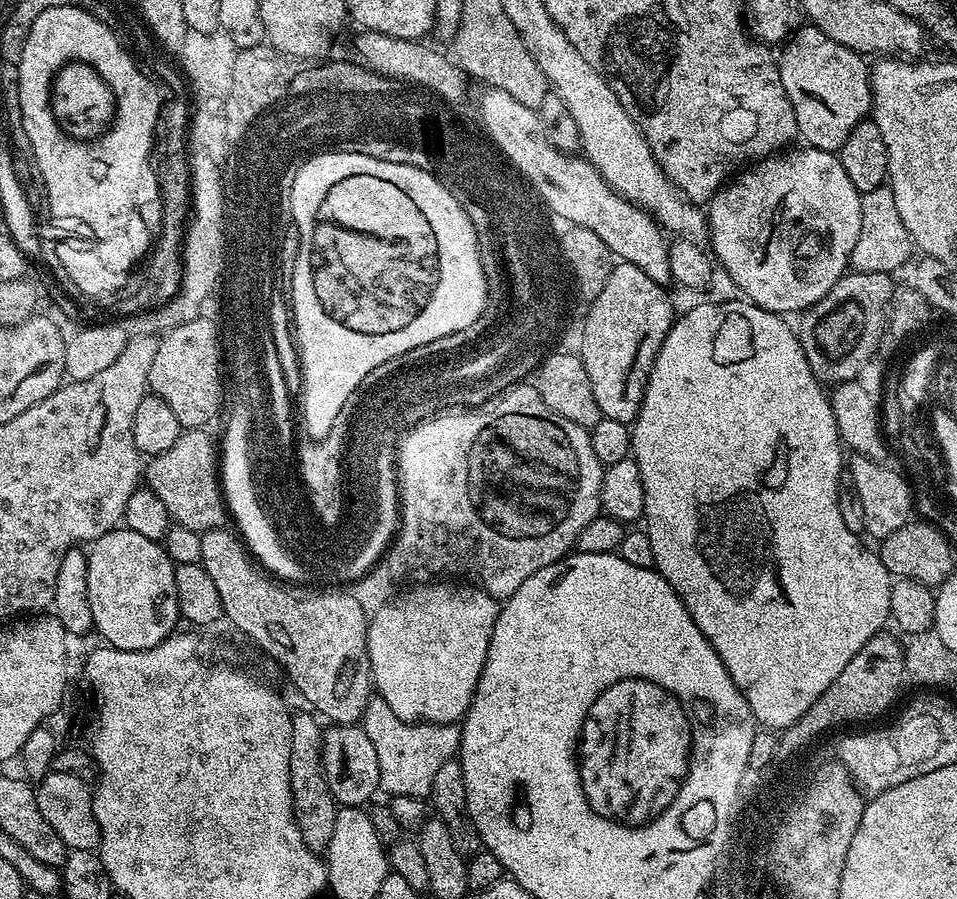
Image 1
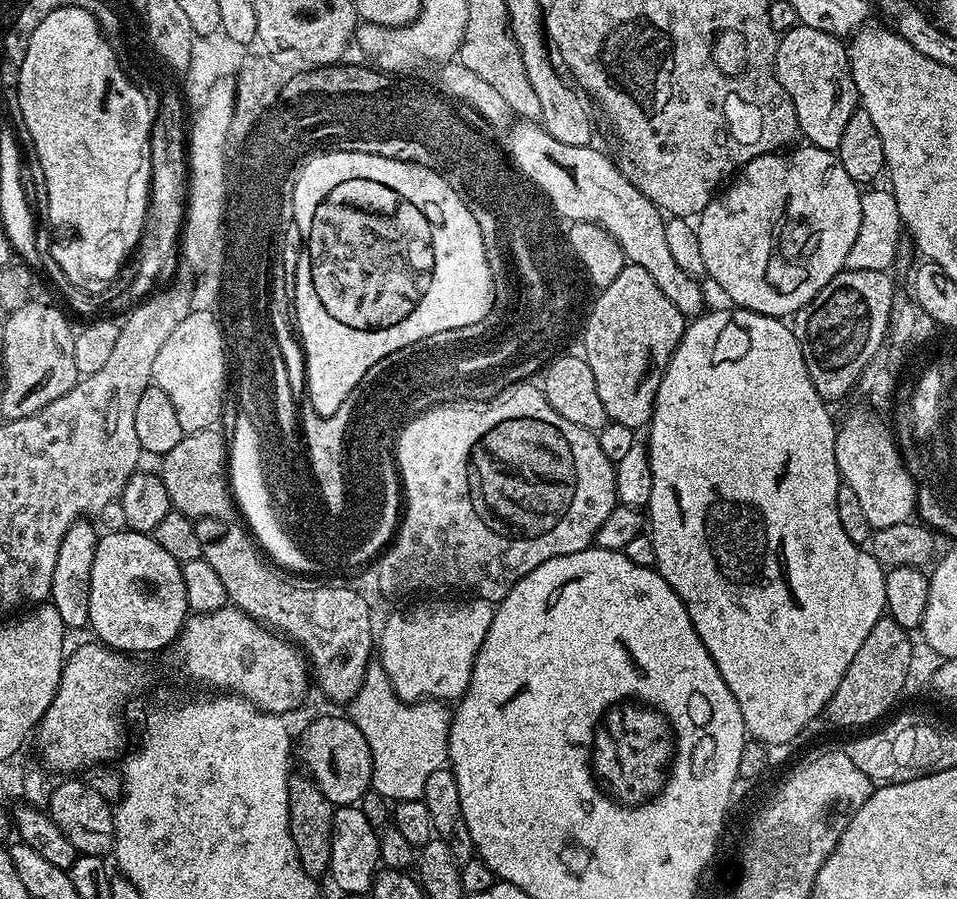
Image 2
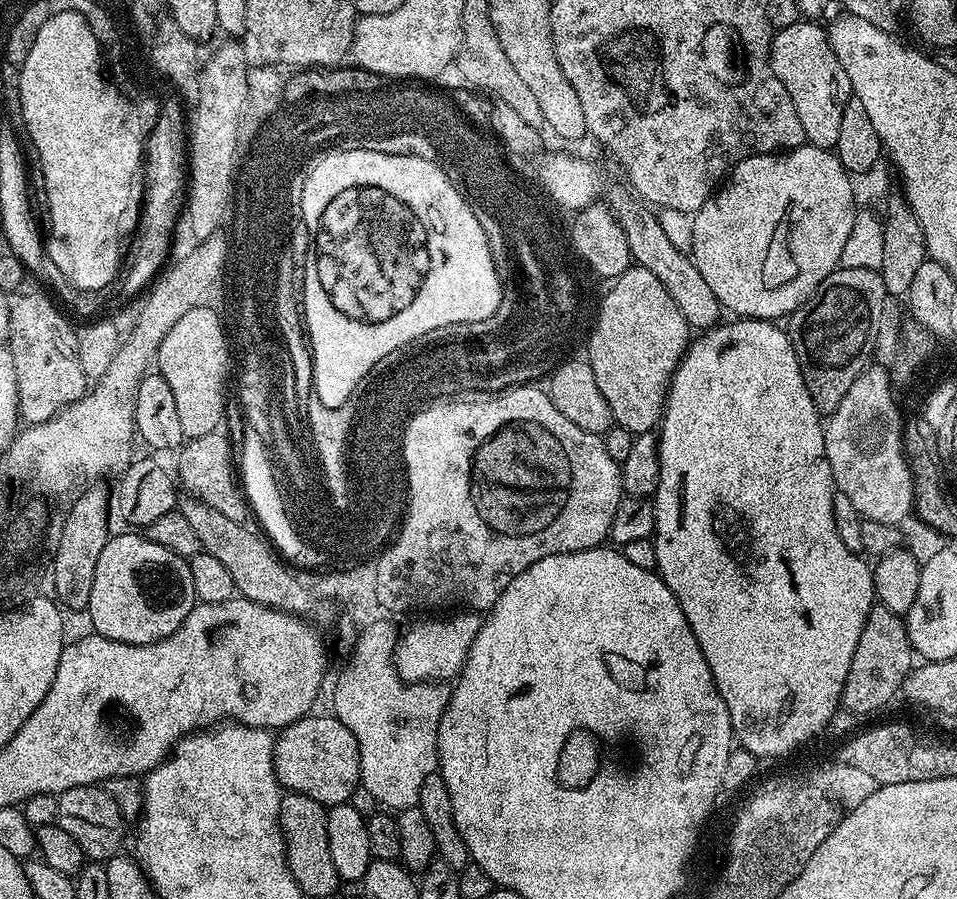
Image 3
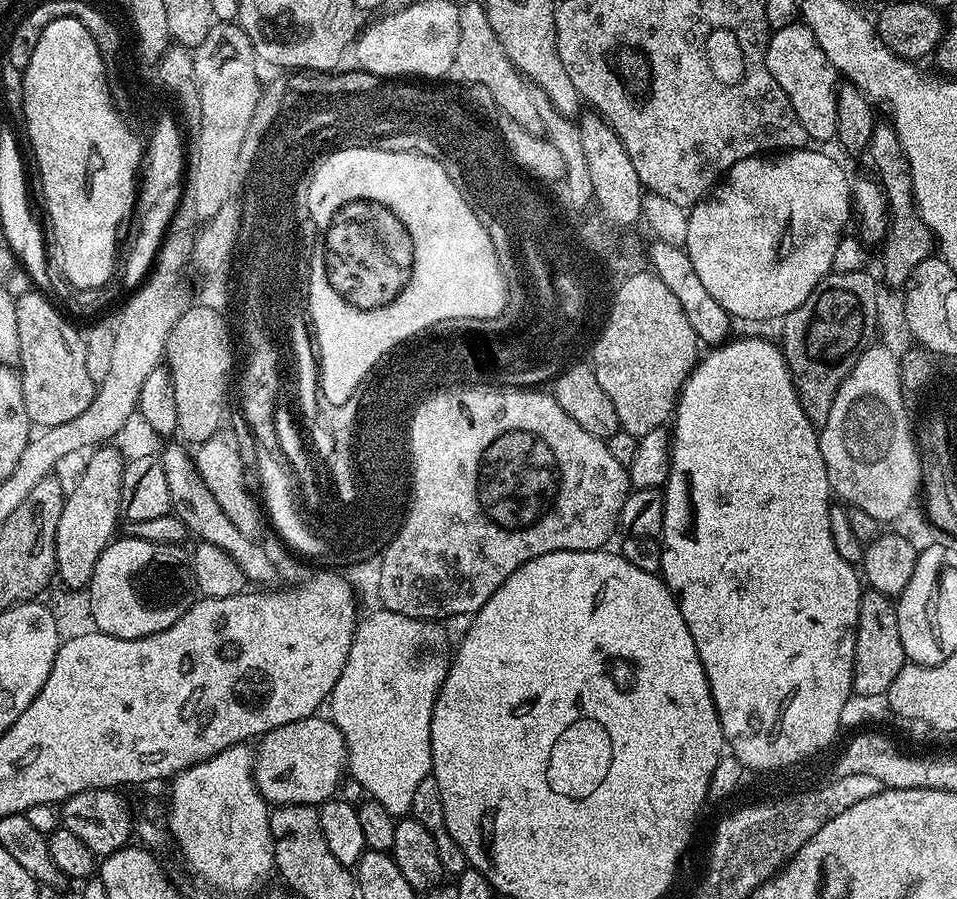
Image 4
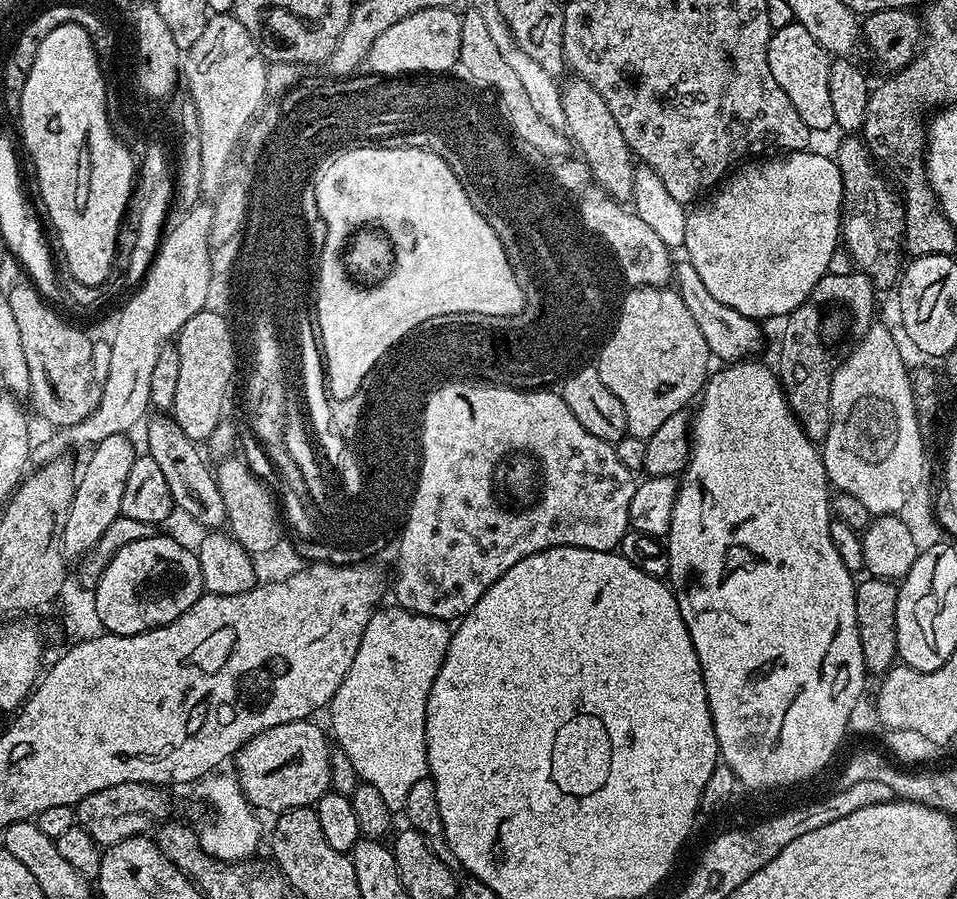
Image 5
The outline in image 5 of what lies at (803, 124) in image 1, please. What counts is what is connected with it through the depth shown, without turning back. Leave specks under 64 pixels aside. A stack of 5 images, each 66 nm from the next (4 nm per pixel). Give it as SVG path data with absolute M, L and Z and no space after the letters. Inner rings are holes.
M793 22L775 29L768 43L768 61L774 82L778 82L786 98L790 98L794 110L798 110L798 118L806 122L809 133L835 129L836 119L830 102L830 56L821 44L814 42L806 26Z

